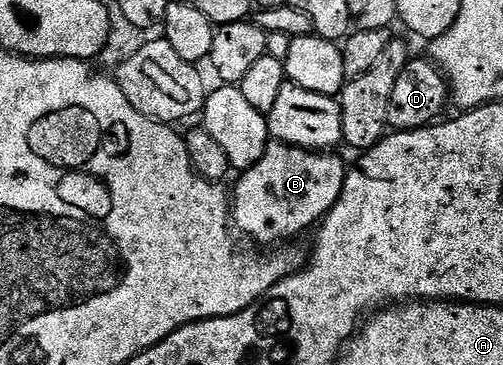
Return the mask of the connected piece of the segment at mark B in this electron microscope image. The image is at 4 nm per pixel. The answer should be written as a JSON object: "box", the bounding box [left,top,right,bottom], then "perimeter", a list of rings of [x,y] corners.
{"box":[229,141,349,249],"perimeter":[[[272,141],[268,143],[265,153],[261,157],[261,161],[257,161],[257,165],[253,165],[247,171],[242,172],[238,176],[239,180],[235,183],[235,195],[233,191],[233,202],[230,204],[229,210],[231,212],[231,218],[233,220],[233,227],[236,232],[239,231],[243,235],[248,235],[255,243],[260,243],[260,248],[271,249],[274,243],[283,243],[286,239],[291,239],[294,235],[299,235],[302,231],[307,231],[316,226],[328,213],[333,209],[333,205],[341,197],[341,189],[345,185],[345,177],[349,170],[348,164],[343,164],[341,160],[335,156],[335,153],[328,153],[326,151],[307,151],[304,147],[294,147],[288,143],[281,143],[278,141]]]}

